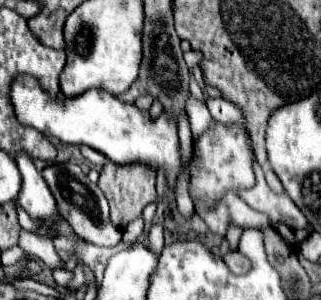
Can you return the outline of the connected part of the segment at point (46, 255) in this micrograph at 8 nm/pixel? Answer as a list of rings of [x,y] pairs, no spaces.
[[[21,230],[18,247],[20,247],[26,255],[44,261],[50,269],[56,269],[56,267],[62,265],[60,257],[58,257],[56,251],[54,251],[54,245],[52,245],[48,239],[40,239],[40,237],[36,237],[36,235],[30,233],[30,231]]]

